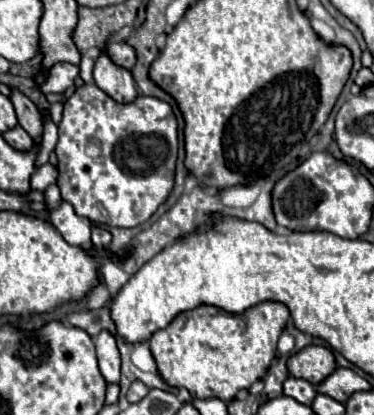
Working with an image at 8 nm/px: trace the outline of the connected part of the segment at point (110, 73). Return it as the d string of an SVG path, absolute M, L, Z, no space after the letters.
M101 52L97 56L93 68L93 80L105 94L109 94L117 102L129 102L135 100L137 96L137 86L131 72L127 68L113 64L107 52Z

